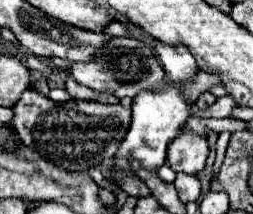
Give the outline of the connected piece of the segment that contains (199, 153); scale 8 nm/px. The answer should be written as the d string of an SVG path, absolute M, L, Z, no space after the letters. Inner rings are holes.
M191 132L177 136L167 148L169 168L173 172L183 172L189 176L197 176L199 172L203 172L207 156L209 156L207 140Z

